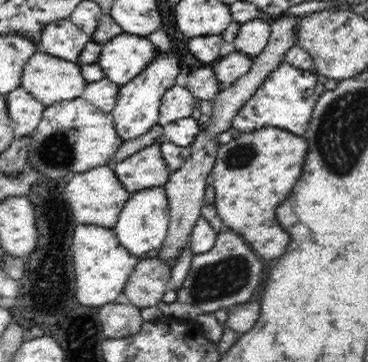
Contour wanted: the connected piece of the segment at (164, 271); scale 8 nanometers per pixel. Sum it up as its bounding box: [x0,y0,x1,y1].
[123,258,171,309]

